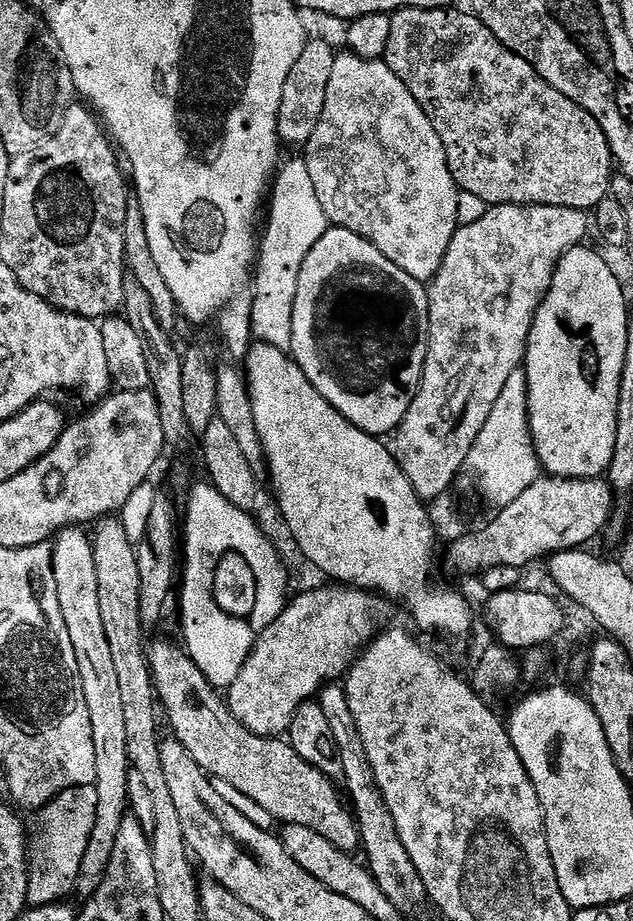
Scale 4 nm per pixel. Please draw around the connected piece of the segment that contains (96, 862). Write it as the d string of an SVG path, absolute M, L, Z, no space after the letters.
M83 527L66 528L54 540L52 569L58 586L58 600L62 602L62 616L70 630L70 642L78 654L80 686L90 706L92 729L96 750L96 782L98 810L94 830L90 833L89 852L82 857L78 870L75 895L87 898L95 894L106 878L110 858L114 854L114 842L118 842L118 830L122 830L124 817L129 815L127 774L130 767L126 750L126 721L122 711L122 693L118 687L118 673L114 657L110 654L110 641L106 638L106 626L102 624L102 606L98 600L98 574L94 562L92 540Z

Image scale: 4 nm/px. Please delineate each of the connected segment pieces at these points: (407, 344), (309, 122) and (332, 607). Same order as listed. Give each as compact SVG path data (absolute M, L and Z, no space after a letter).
M335 226L329 227L328 232L322 234L322 238L318 238L318 242L314 242L314 250L310 250L310 254L306 254L306 262L302 264L302 274L298 276L298 294L294 298L290 355L297 366L304 371L309 382L318 390L318 394L322 394L322 398L326 398L326 402L330 402L330 406L334 406L334 410L338 410L338 414L342 414L354 426L358 426L358 430L377 438L384 438L387 437L387 432L392 434L399 429L400 423L404 421L410 410L412 397L420 389L420 384L424 380L429 330L428 288L421 281L410 278L410 274L406 274L406 270L402 270L397 264L390 262L390 258L386 258L386 254L382 254L382 250L375 248L366 238Z
M315 40L304 45L304 50L298 62L294 62L294 70L290 70L286 86L282 90L282 106L278 110L278 135L285 145L308 145L314 130L318 130L318 122L326 106L326 86L330 86L330 74L334 71L337 53L332 52L326 41Z
M328 586L332 588L312 588L309 592L304 592L301 596L293 595L288 601L288 605L282 610L282 614L273 622L265 632L259 633L255 637L252 652L246 658L246 662L242 666L242 670L238 674L238 678L234 678L234 682L226 690L226 703L228 709L234 714L234 718L238 718L238 722L242 722L242 726L246 726L246 730L250 730L259 736L270 736L280 738L287 733L288 727L292 724L294 714L302 705L309 703L313 699L312 696L319 690L323 684L328 684L331 680L339 681L341 678L347 677L352 665L356 663L356 659L360 657L360 653L393 623L392 608L385 597L377 594L372 590L363 588L354 588L351 586Z

